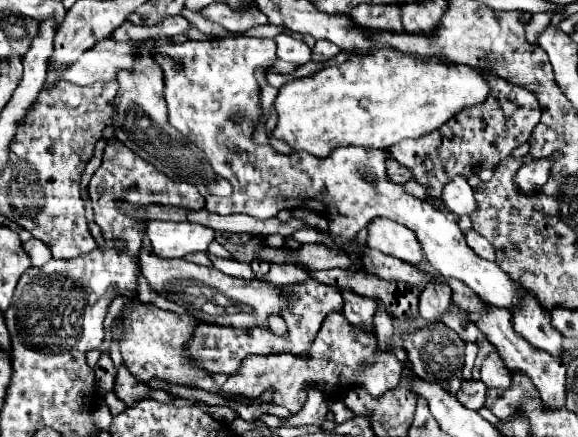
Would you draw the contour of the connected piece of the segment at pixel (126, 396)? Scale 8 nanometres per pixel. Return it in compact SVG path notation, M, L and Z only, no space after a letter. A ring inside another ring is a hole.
M121 363L117 367L117 375L115 375L115 385L113 385L113 393L117 395L119 401L123 401L127 407L141 401L141 399L147 399L149 393L151 393L151 387L145 385L145 383L139 383L125 367L125 363Z

